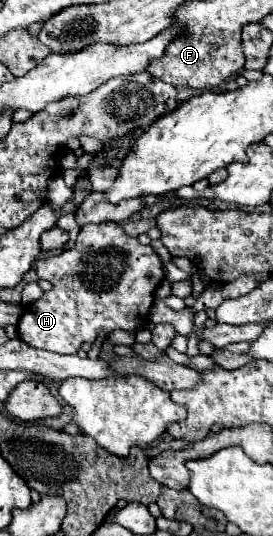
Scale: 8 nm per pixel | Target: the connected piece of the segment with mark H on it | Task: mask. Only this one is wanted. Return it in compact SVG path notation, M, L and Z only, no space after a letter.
M116 223L82 227L76 245L60 255L40 259L36 263L36 273L40 279L48 279L54 287L52 291L46 291L38 301L28 305L18 323L18 337L30 347L62 355L76 353L82 343L94 343L100 331L112 333L116 329L122 329L134 333L142 327L148 327L146 321L152 307L152 295L166 277L158 253L150 245L142 245L138 243L138 239L126 235Z

